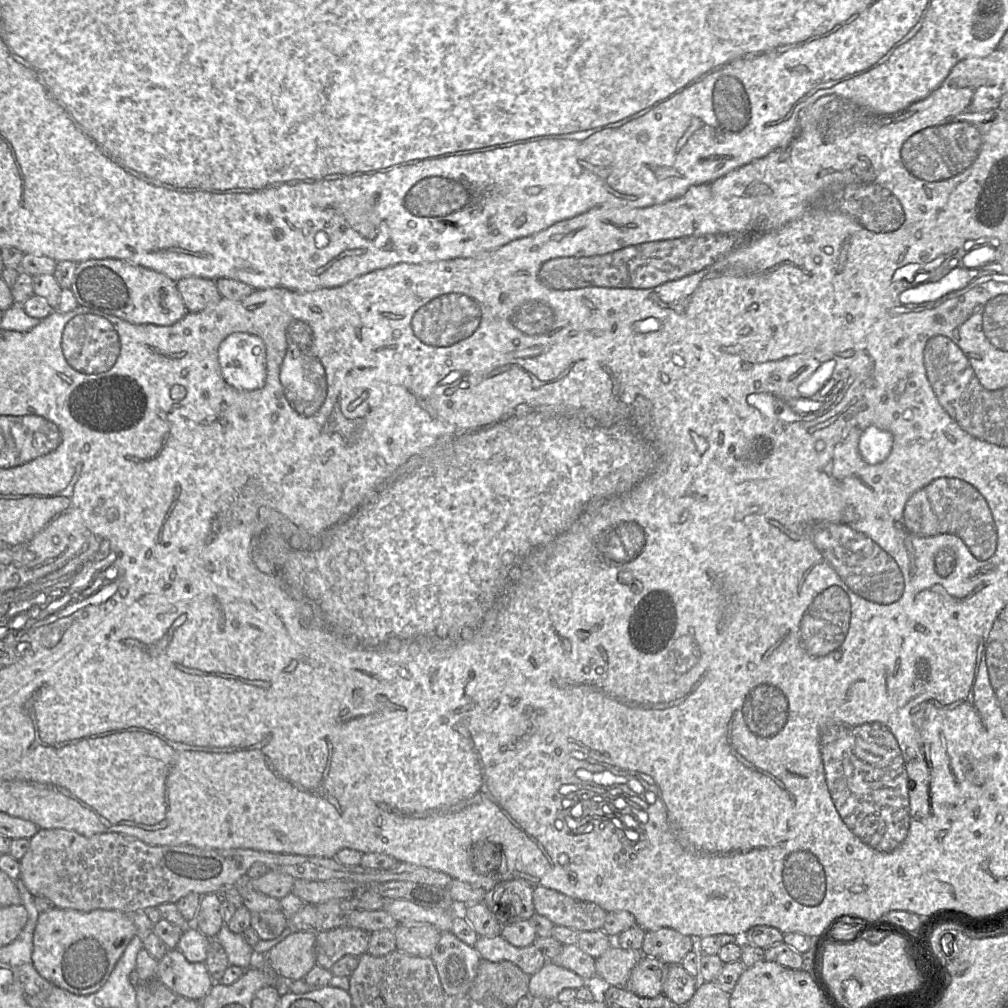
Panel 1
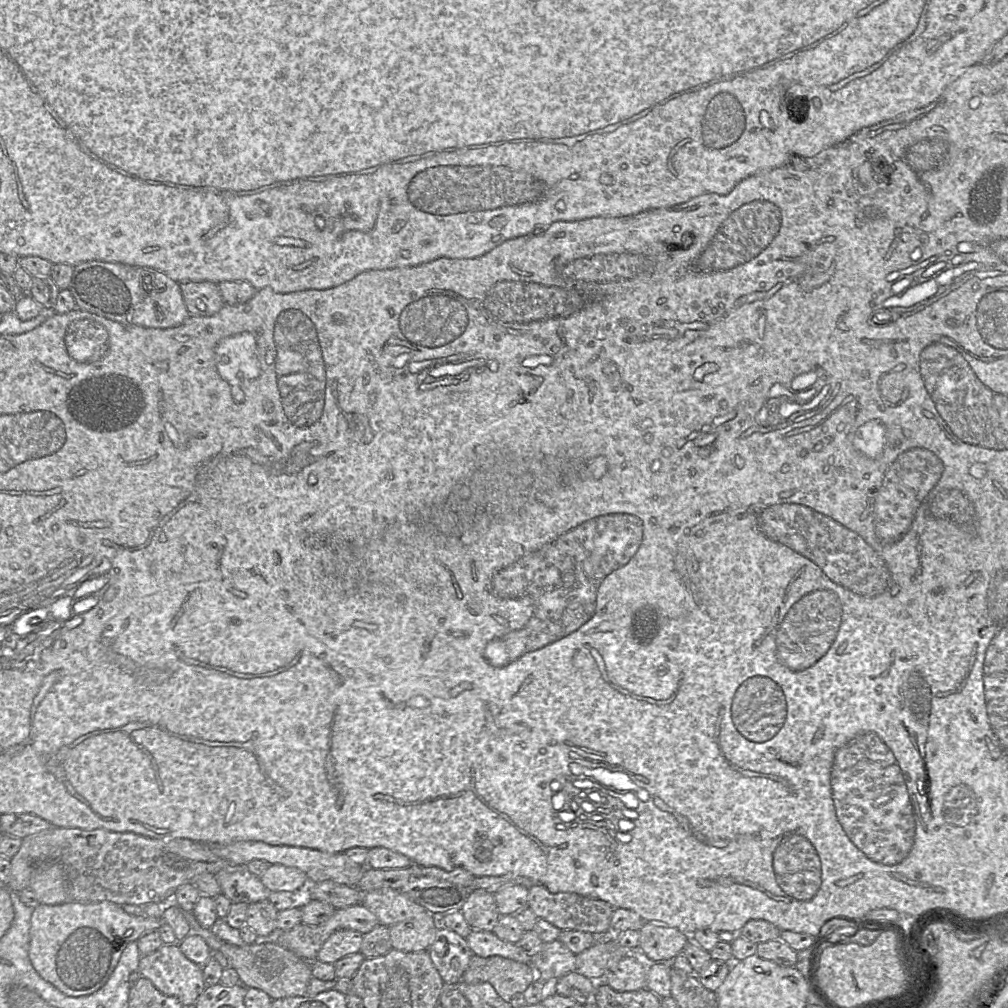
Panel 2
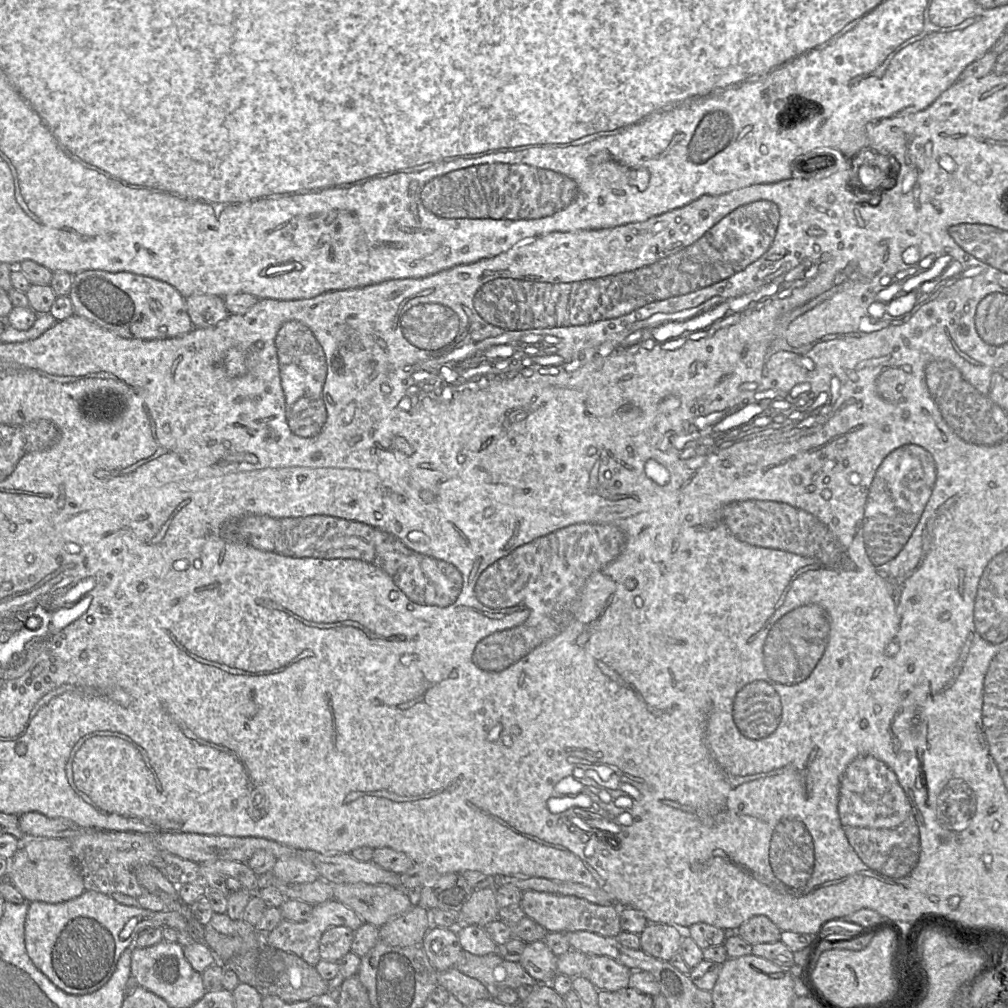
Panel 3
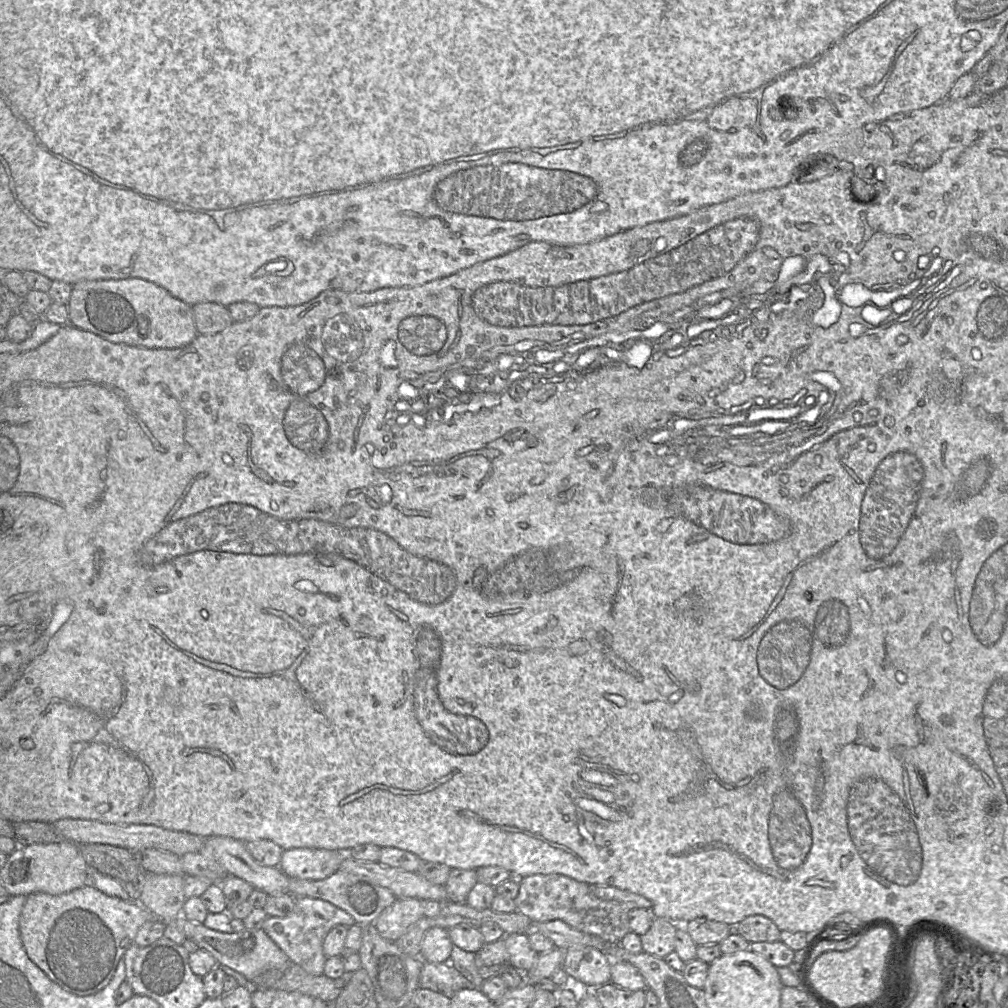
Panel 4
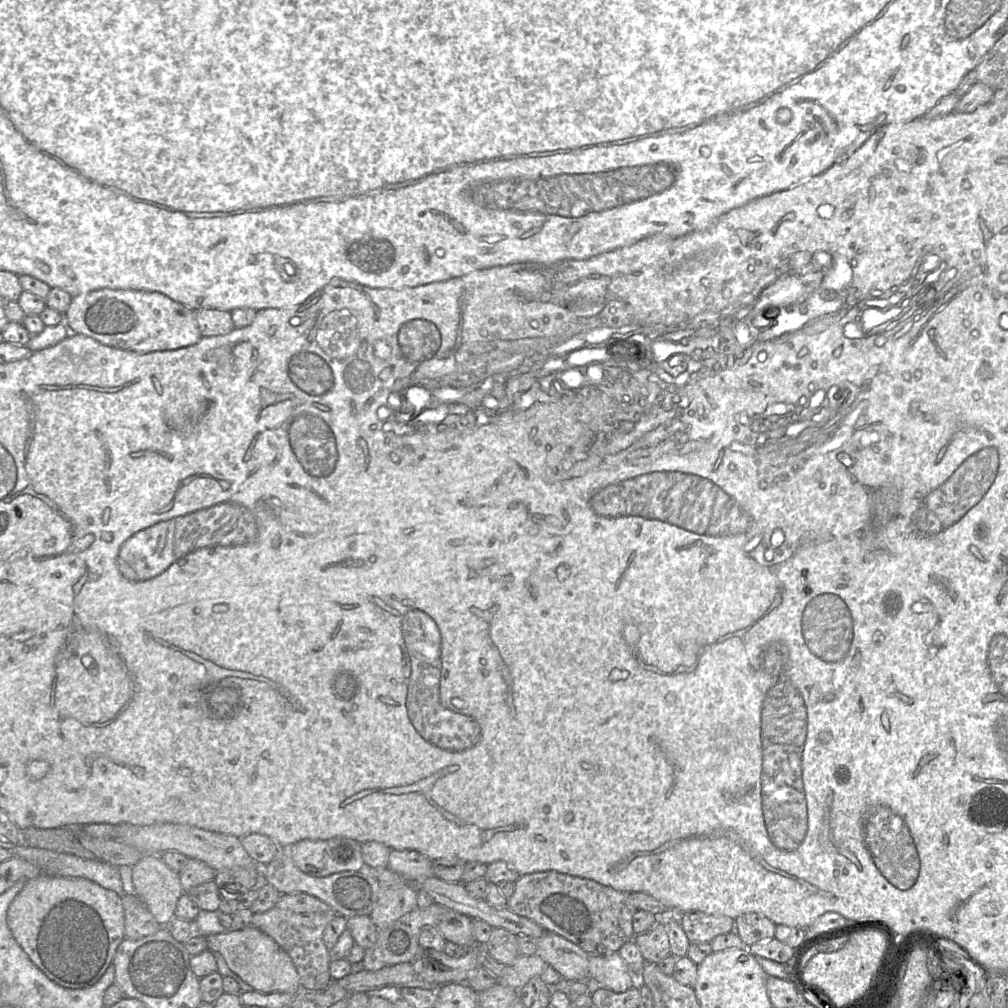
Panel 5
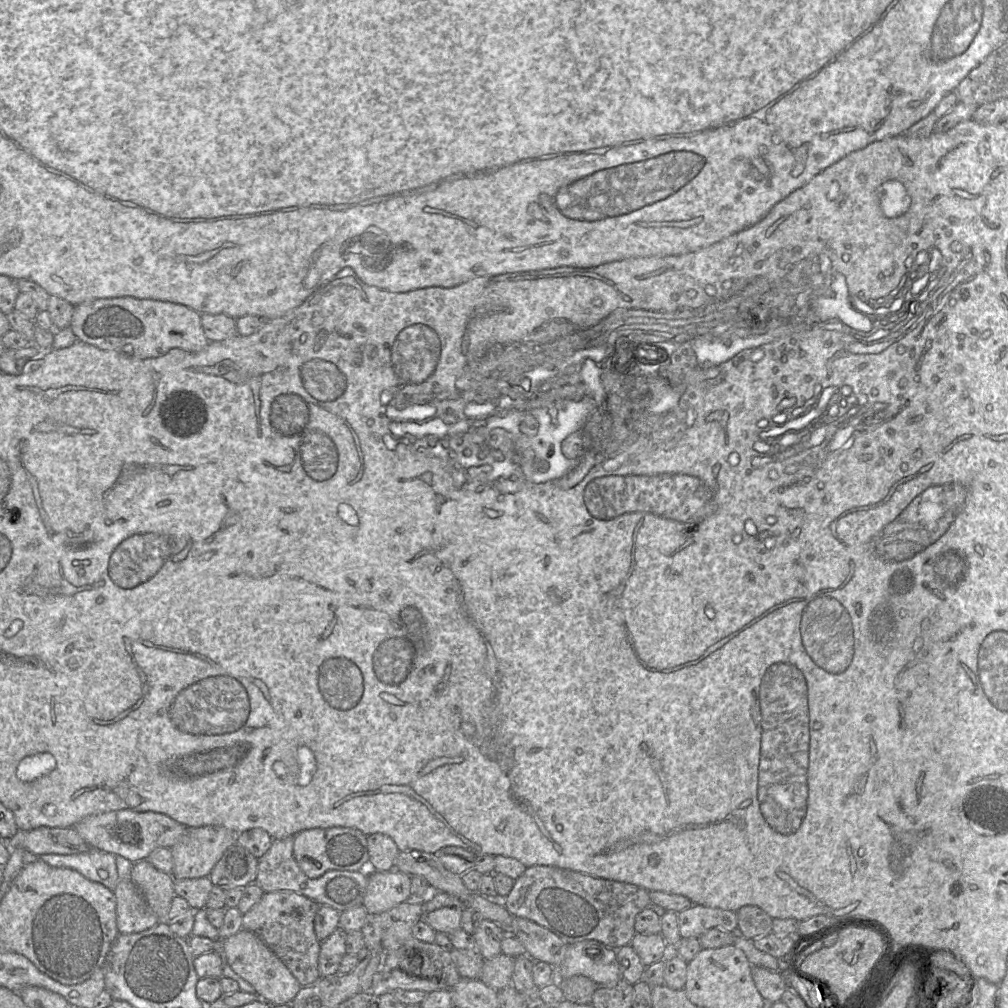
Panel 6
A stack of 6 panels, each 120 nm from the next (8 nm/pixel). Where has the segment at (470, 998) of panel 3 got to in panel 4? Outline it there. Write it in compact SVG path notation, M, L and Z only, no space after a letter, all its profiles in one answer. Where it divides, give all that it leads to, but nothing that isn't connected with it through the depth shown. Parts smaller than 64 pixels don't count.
M424 961L419 977L419 987L431 989L452 998L456 992L471 987L471 984L450 962Z

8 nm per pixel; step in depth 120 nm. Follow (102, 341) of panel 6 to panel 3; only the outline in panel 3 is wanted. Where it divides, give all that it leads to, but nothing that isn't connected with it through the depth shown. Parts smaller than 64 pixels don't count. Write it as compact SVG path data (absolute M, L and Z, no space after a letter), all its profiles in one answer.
M87 270L73 275L68 294L74 314L130 339L161 340L189 333L193 324L185 297L172 285L131 272Z

